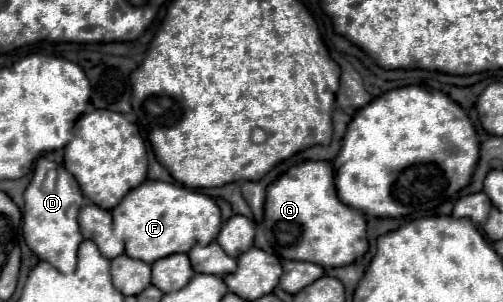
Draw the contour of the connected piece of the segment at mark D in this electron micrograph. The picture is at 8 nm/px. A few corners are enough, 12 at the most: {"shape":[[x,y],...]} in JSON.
{"shape":[[40,157],[22,231],[38,259],[74,273],[82,191]]}

